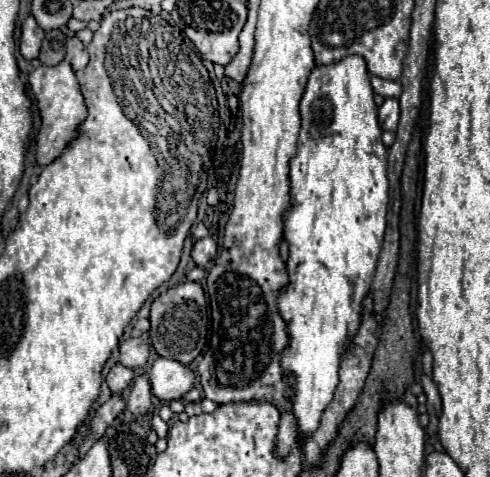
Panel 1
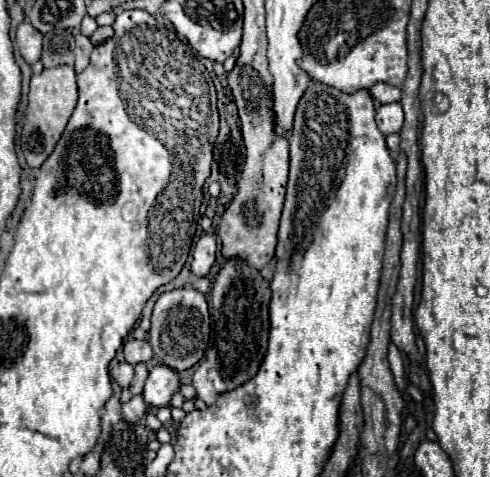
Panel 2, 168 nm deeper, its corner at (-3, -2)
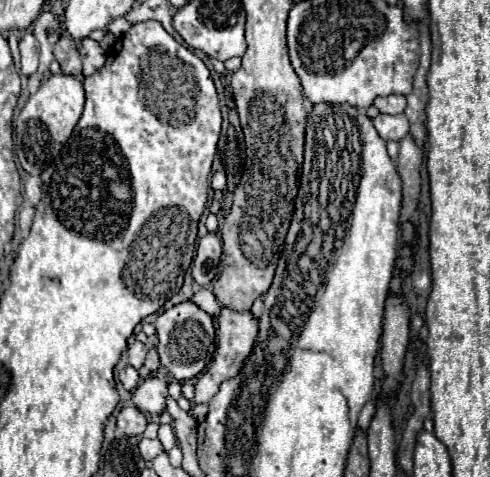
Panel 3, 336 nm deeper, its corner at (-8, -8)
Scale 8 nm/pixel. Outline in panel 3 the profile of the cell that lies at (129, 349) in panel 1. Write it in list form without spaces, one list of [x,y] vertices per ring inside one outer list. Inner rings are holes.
[[[134,340],[134,342],[128,346],[128,362],[130,362],[130,364],[136,368],[136,370],[138,370],[138,368],[144,364],[146,352],[148,352],[146,344],[142,344],[142,342]]]

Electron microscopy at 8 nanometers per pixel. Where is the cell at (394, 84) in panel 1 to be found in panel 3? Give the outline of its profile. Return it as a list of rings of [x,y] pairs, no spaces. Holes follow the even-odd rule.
[[[398,94],[378,96],[374,100],[374,106],[384,114],[402,114],[406,108],[406,96],[398,96]]]

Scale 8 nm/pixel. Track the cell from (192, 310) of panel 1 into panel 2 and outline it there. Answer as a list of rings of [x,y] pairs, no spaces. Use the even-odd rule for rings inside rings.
[[[175,288],[171,292],[163,292],[153,308],[149,344],[155,356],[177,372],[195,366],[203,358],[205,348],[209,344],[207,298],[195,288]]]

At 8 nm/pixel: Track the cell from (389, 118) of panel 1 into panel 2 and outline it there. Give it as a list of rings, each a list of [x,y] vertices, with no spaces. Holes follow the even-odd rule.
[[[391,102],[391,104],[383,104],[377,114],[377,126],[379,130],[387,136],[391,132],[399,132],[403,126],[403,108],[399,102]]]

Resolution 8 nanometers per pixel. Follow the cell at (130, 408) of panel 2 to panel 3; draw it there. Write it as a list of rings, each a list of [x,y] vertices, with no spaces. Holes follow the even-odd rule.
[[[134,406],[122,408],[120,414],[116,416],[116,426],[126,436],[142,436],[146,430],[146,422],[148,422],[146,416]]]

